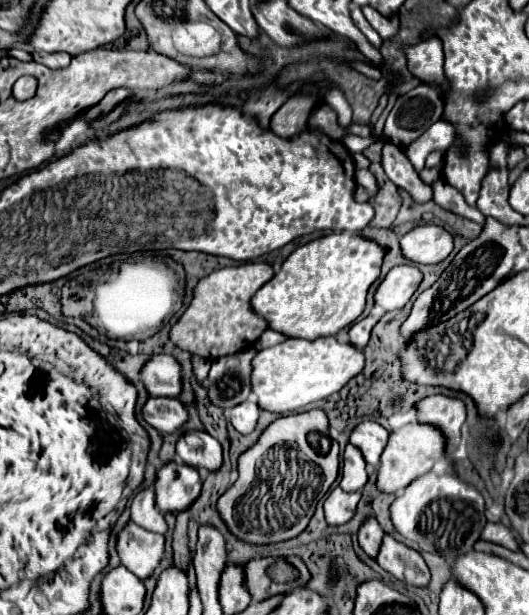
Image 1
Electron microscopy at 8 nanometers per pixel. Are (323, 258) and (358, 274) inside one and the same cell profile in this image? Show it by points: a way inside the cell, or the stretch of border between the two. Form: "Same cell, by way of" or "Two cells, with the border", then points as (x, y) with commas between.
Same cell, by way of (337, 263)

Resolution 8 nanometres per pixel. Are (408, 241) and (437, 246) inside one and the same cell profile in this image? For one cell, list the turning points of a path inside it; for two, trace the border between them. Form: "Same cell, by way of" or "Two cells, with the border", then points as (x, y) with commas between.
Same cell, by way of (427, 247)

